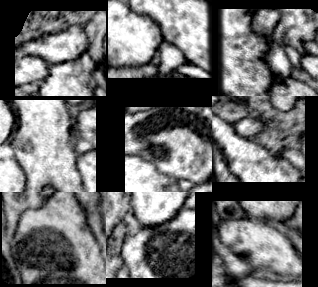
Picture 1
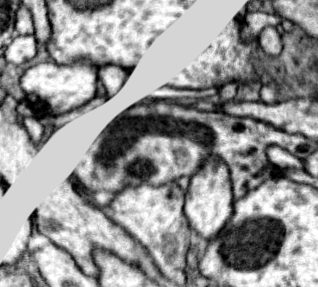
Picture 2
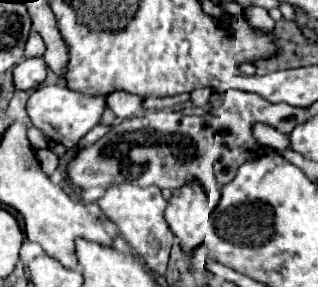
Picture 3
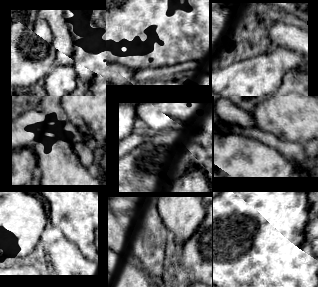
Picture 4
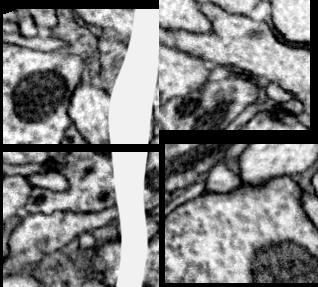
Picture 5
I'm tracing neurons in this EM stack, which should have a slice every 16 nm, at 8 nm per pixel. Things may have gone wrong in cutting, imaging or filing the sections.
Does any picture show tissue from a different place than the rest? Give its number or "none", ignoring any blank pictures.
none

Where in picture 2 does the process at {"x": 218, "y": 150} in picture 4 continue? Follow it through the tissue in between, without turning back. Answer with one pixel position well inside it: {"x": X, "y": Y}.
{"x": 290, "y": 251}

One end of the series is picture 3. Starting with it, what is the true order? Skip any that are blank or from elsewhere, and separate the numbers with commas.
3, 4, 5, 2, 1

